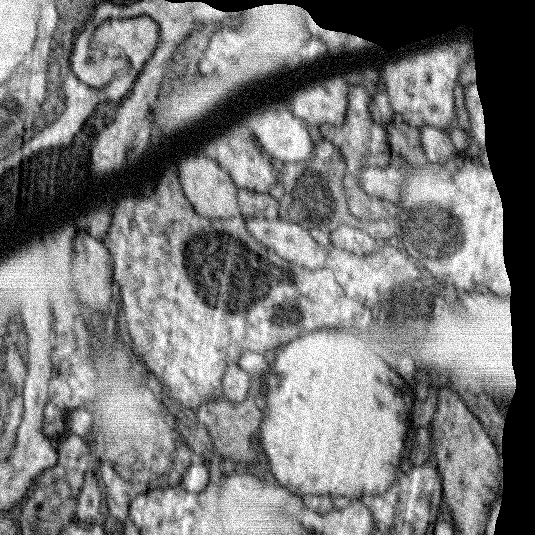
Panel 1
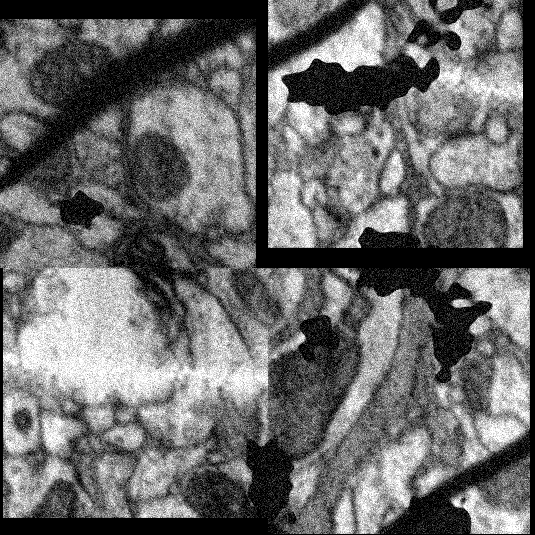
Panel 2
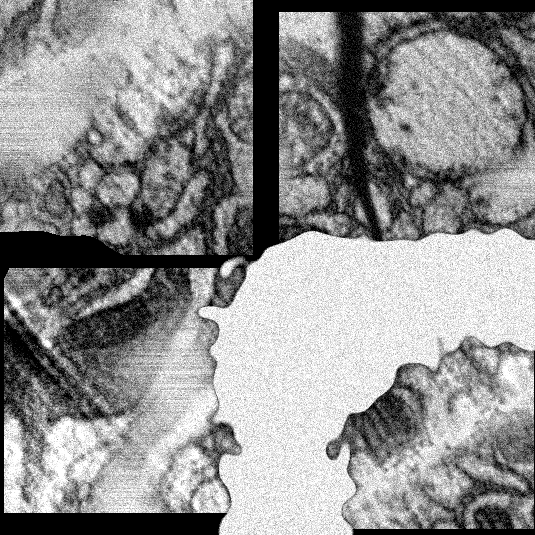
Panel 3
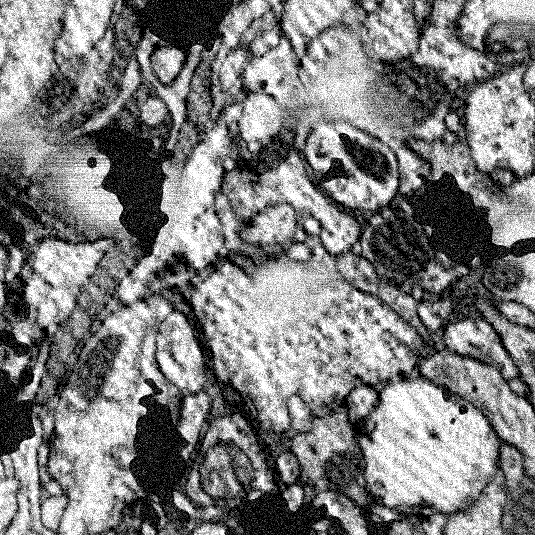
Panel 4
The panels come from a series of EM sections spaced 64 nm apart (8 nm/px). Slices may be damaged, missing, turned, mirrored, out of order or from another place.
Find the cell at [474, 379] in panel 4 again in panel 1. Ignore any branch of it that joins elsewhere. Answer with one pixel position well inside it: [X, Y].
[469, 469]

